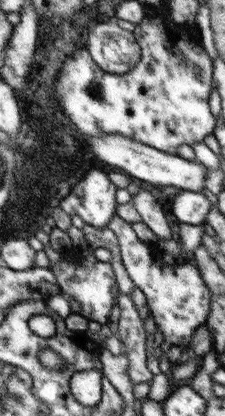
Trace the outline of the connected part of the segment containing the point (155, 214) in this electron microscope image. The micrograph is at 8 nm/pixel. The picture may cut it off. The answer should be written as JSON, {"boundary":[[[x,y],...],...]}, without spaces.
{"boundary":[[[139,188],[130,200],[135,204],[137,213],[141,216],[141,222],[146,224],[158,239],[176,238],[176,233],[173,232],[174,227],[166,220],[164,206],[157,203],[155,193]]]}

